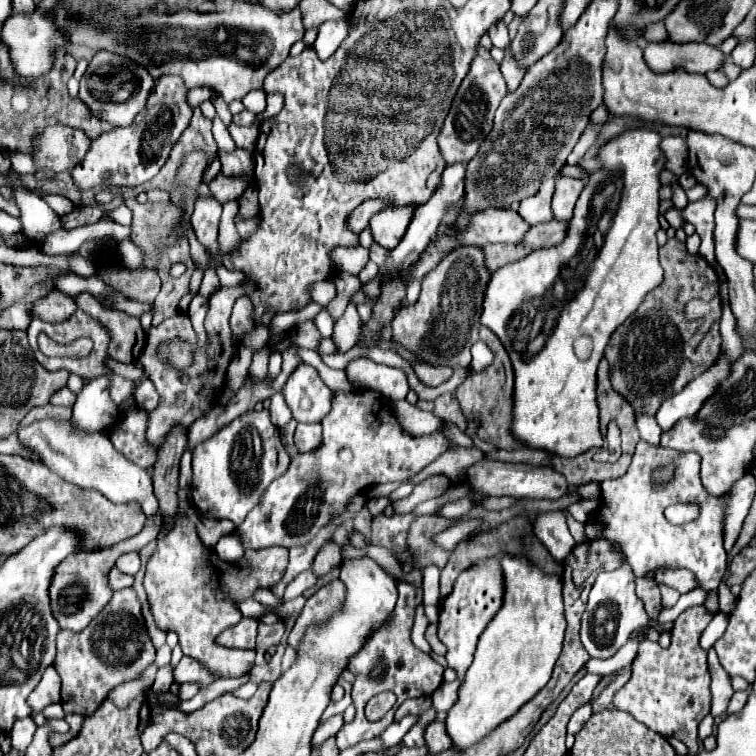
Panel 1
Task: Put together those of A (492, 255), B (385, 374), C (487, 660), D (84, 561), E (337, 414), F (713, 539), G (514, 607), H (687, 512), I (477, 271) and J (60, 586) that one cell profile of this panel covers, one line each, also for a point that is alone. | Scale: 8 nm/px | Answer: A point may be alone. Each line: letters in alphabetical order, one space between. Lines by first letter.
A
B
C G
D J
E
F
H
I

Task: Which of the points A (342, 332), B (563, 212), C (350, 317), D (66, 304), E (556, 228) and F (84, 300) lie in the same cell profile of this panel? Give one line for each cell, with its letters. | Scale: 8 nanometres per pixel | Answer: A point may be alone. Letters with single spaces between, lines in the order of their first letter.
A C
B
D
E
F

